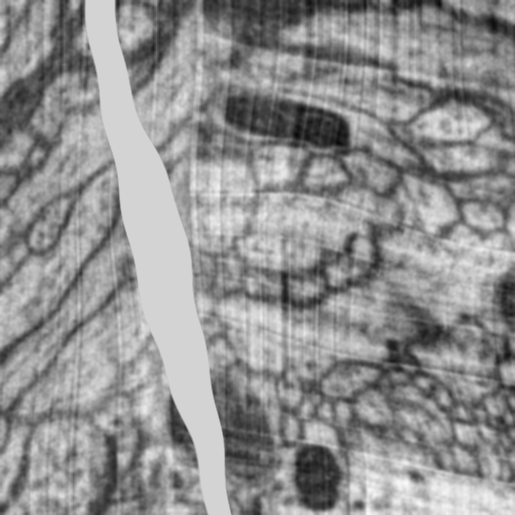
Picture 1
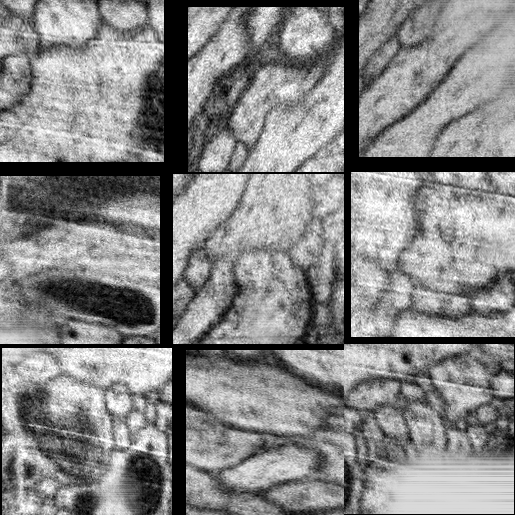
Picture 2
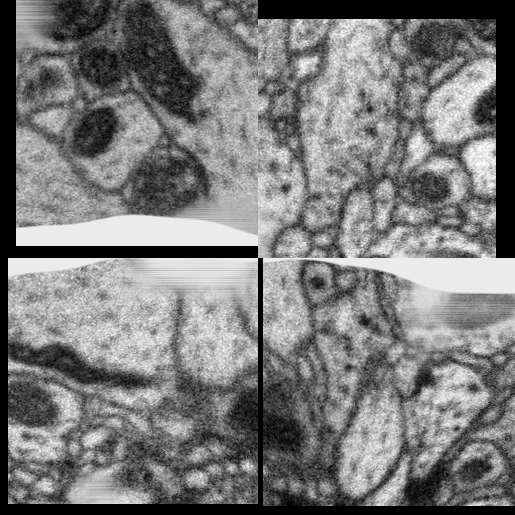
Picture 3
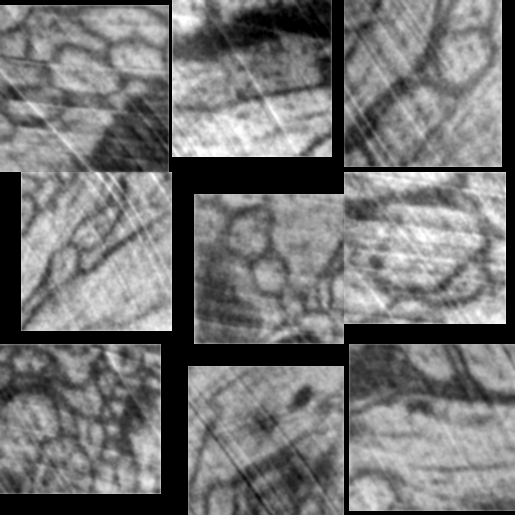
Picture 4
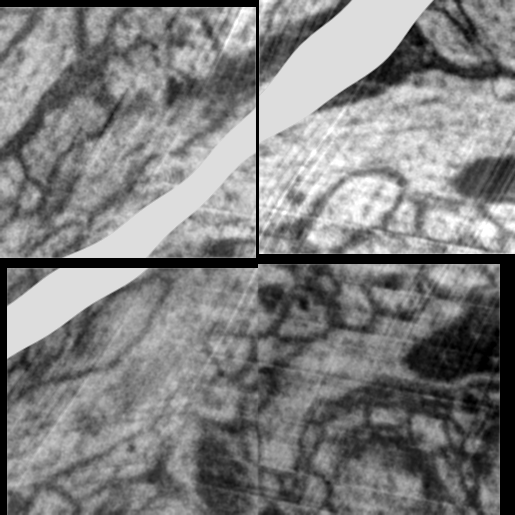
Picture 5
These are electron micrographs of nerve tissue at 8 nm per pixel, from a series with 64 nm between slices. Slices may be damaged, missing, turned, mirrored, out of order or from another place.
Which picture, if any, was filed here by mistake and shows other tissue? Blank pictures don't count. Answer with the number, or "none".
3

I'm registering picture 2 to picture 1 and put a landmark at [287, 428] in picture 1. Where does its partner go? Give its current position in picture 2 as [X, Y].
[120, 433]

